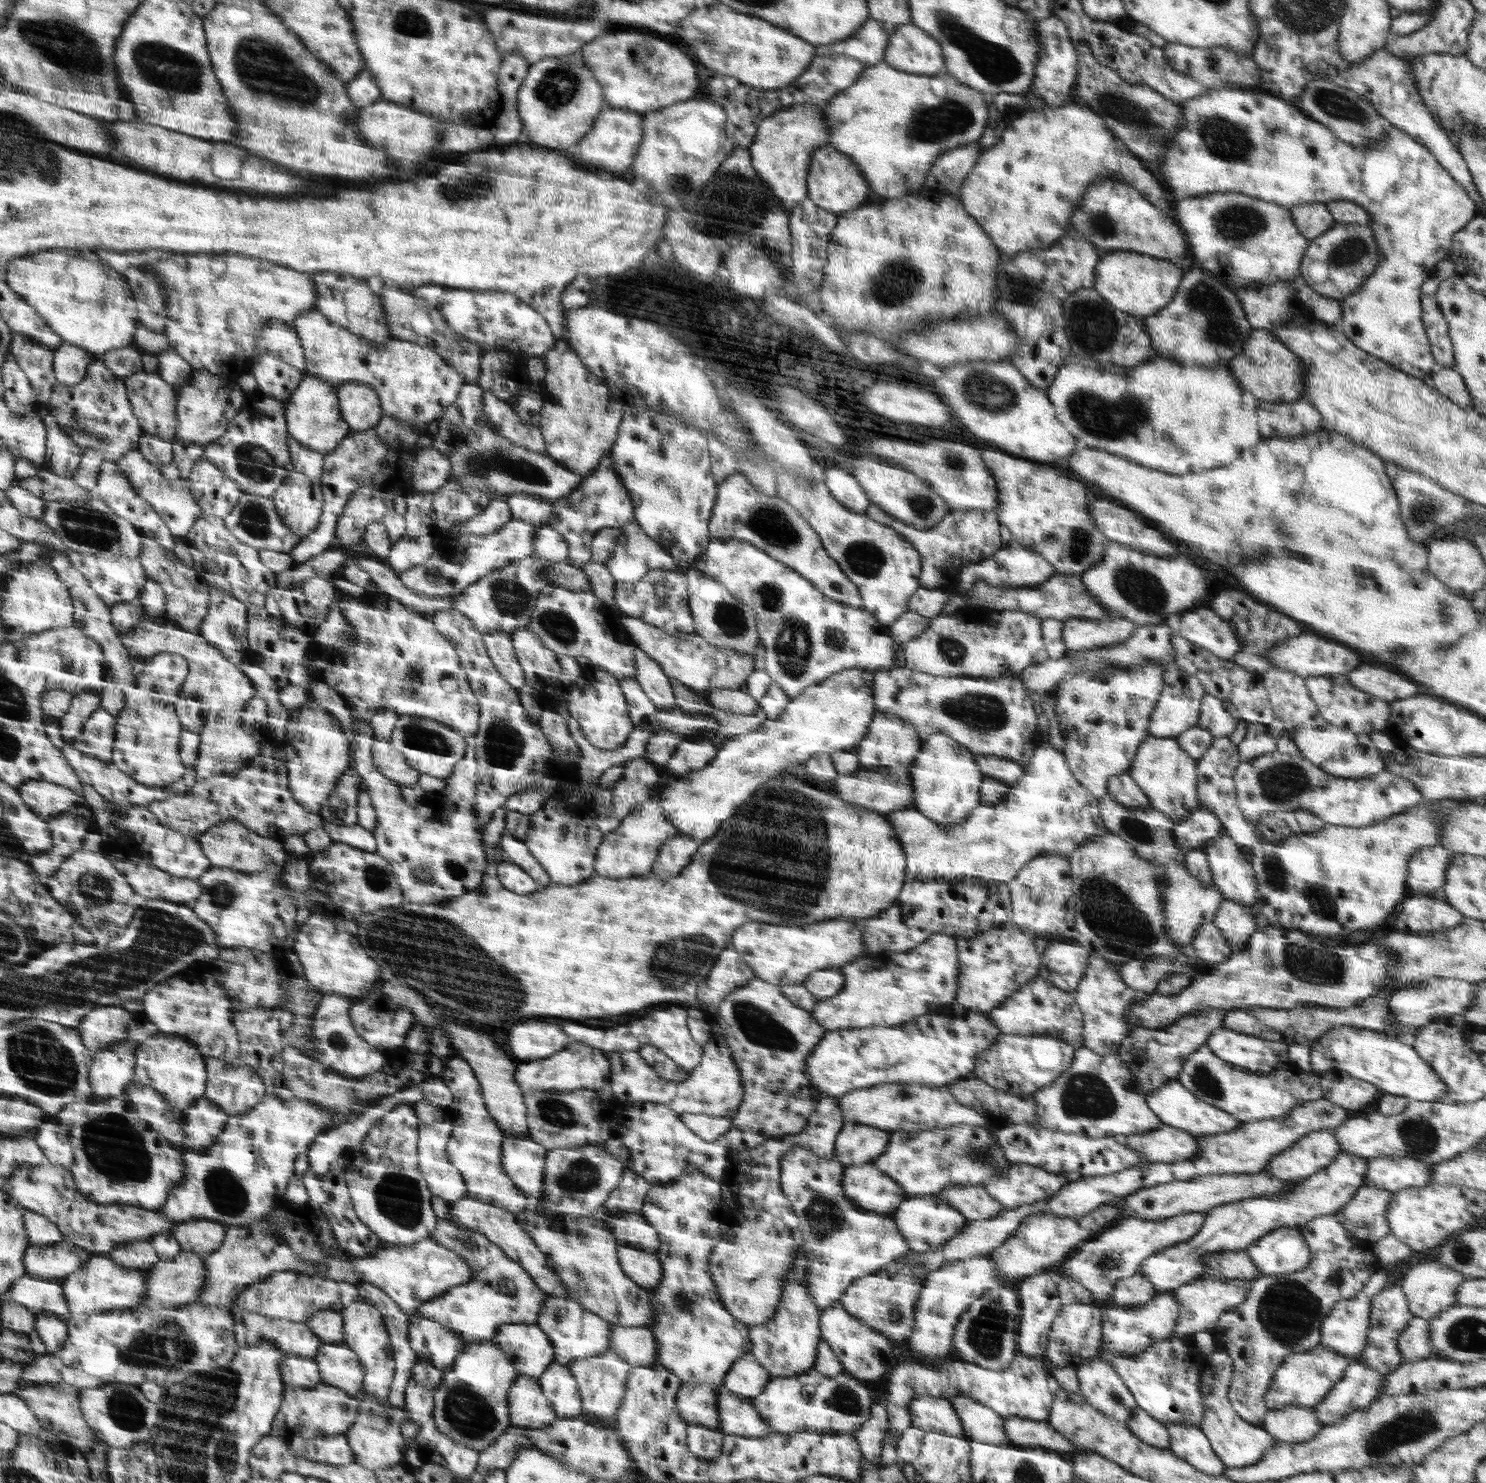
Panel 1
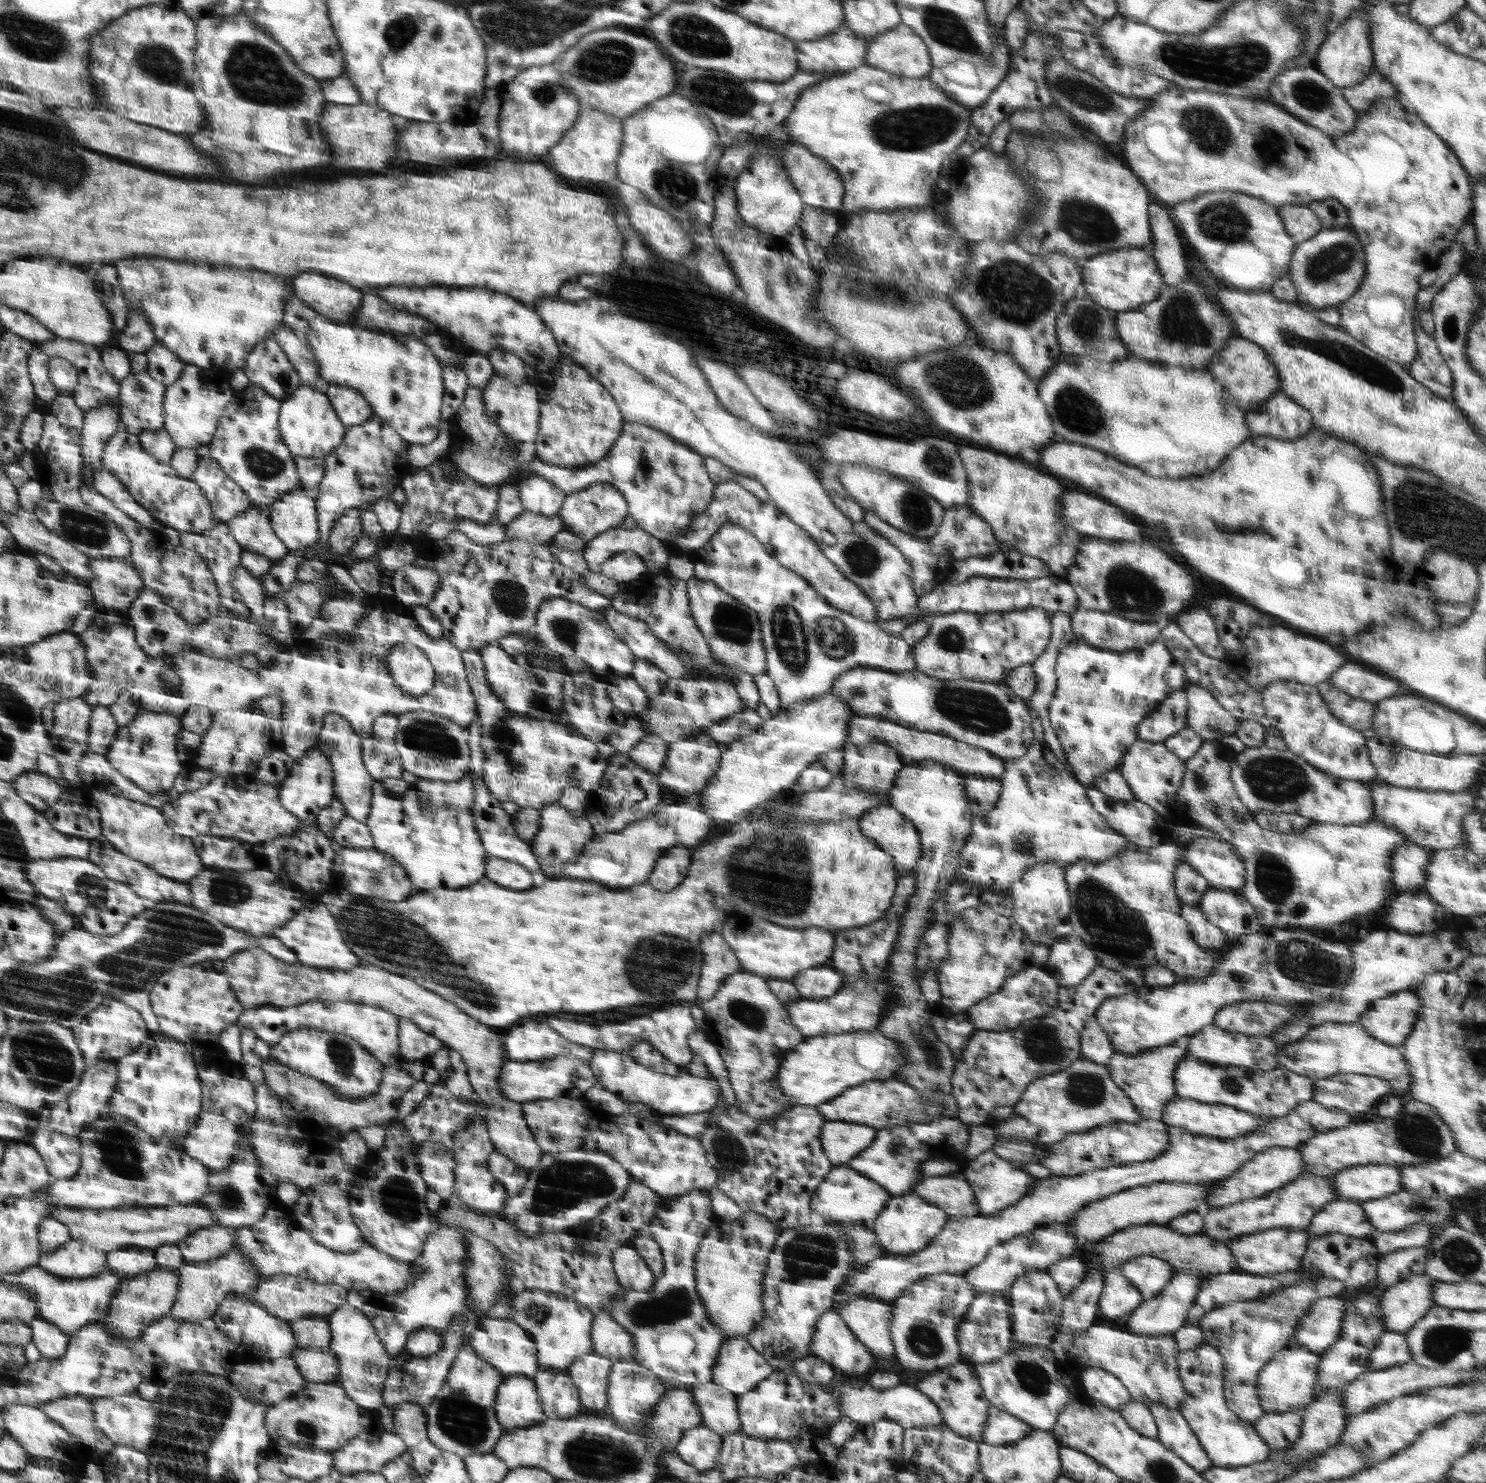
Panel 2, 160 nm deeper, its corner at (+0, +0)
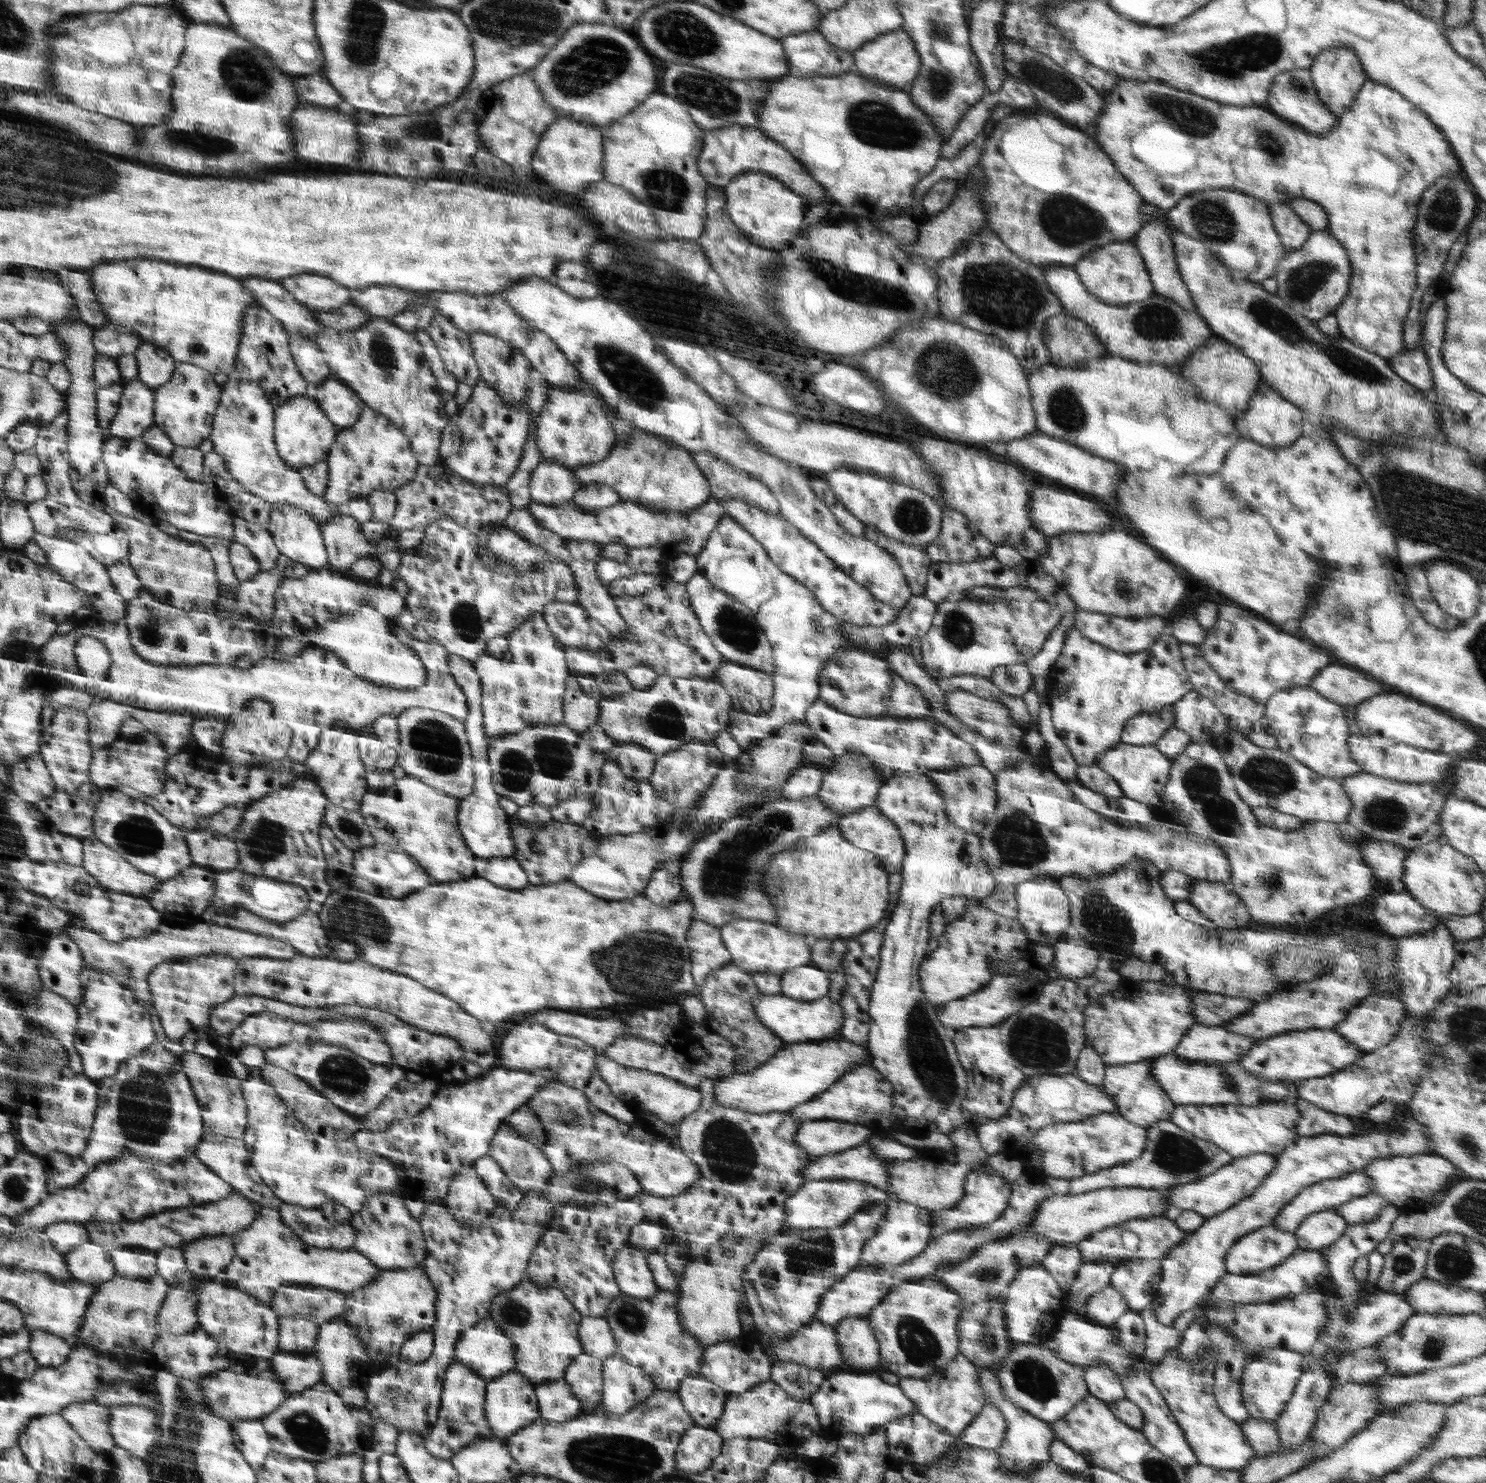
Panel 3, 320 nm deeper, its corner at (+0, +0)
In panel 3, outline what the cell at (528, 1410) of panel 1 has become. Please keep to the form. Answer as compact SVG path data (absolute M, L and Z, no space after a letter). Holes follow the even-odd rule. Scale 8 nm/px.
M508 1371L498 1378L489 1379L484 1397L485 1417L494 1435L506 1440L523 1428L530 1427L542 1416L539 1413L538 1395L535 1385L518 1371Z

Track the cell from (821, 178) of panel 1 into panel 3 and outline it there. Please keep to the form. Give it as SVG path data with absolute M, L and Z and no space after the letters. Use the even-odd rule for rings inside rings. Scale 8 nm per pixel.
M734 125L725 129L707 130L703 136L702 151L699 152L699 169L708 184L720 187L725 187L735 176L748 171L768 172L778 180L783 180L789 189L808 199L810 204L832 204L821 184L809 175L803 164L783 144L772 140L756 127Z

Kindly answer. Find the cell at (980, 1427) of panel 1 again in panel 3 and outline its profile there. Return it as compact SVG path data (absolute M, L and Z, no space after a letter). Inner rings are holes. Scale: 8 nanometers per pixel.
M960 1354L956 1355L950 1364L934 1374L920 1378L900 1378L899 1387L910 1397L918 1413L935 1422L954 1438L962 1435L962 1432L982 1413L986 1404L978 1367Z

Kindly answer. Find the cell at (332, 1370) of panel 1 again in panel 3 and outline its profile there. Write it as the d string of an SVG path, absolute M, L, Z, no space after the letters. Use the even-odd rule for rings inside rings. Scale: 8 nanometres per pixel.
M278 1352L269 1360L275 1368L275 1376L279 1376L283 1381L288 1398L322 1382L322 1364L319 1363L318 1357L314 1357L311 1353Z

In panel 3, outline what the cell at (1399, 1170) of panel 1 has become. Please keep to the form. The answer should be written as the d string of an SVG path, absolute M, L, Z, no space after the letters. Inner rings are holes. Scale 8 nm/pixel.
M1363 1169L1352 1172L1344 1177L1326 1179L1321 1183L1311 1184L1310 1186L1304 1187L1303 1191L1301 1191L1287 1207L1280 1210L1280 1213L1277 1214L1276 1219L1273 1221L1274 1227L1278 1227L1278 1229L1282 1231L1295 1233L1298 1227L1300 1227L1300 1223L1304 1221L1304 1218L1312 1215L1312 1213L1342 1206L1342 1204L1346 1204L1346 1202L1352 1200L1352 1198L1368 1196L1373 1192L1371 1180L1369 1176L1363 1172Z

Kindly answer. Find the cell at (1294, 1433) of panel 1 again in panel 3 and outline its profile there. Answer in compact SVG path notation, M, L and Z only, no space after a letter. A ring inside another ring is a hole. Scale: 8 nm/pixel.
M1248 1419L1240 1425L1254 1456L1260 1458L1277 1452L1279 1440L1274 1420Z

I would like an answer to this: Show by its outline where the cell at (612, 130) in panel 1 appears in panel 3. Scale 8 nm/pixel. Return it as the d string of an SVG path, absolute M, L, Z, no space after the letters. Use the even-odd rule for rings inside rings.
M559 117L544 131L540 148L536 148L536 160L532 161L535 180L559 188L566 194L581 196L592 183L603 180L603 130L604 126L593 126L576 122L573 118Z

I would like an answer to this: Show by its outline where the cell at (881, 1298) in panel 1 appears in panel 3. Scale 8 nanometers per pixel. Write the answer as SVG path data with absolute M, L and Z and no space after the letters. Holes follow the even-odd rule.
M869 1315L846 1318L835 1326L839 1332L840 1352L852 1371L879 1366L882 1361L879 1338L872 1331Z

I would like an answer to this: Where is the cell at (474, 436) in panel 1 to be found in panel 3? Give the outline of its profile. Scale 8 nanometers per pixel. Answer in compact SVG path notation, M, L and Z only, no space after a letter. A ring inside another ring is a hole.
M637 430L632 442L616 442L611 454L600 463L576 467L572 472L581 486L594 481L607 484L621 499L634 501L650 512L688 514L712 499L708 481L695 463L694 454L682 447L672 448L648 431Z

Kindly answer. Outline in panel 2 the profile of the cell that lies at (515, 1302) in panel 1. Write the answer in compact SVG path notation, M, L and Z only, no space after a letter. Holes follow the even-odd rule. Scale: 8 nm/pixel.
M446 1226L433 1231L424 1244L422 1255L416 1260L418 1274L401 1293L377 1293L376 1291L351 1291L347 1296L347 1303L354 1308L360 1309L371 1319L376 1334L384 1344L384 1349L391 1358L406 1351L406 1341L420 1329L432 1329L442 1332L450 1328L451 1322L456 1317L462 1317L465 1323L462 1327L462 1342L469 1342L470 1336L479 1331L479 1324L484 1318L509 1319L512 1297L516 1293L511 1287L513 1277L506 1277L499 1300L488 1312L473 1312L471 1304L467 1302L467 1282L464 1277L466 1262L468 1261L465 1250L468 1240L459 1234L458 1230Z

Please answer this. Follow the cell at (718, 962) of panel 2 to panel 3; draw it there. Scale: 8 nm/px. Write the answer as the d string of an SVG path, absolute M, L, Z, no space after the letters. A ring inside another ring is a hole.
M696 918L691 926L687 937L692 949L692 976L701 987L712 971L726 966L733 958L723 943L721 928Z

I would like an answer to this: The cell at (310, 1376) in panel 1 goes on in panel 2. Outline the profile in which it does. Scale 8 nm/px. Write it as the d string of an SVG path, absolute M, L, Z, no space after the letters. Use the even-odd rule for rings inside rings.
M290 1356L263 1360L252 1359L249 1362L236 1363L228 1375L234 1388L237 1388L239 1392L245 1392L255 1402L261 1402L268 1408L281 1402L290 1394L302 1390L308 1384L302 1372L299 1371L298 1364Z

